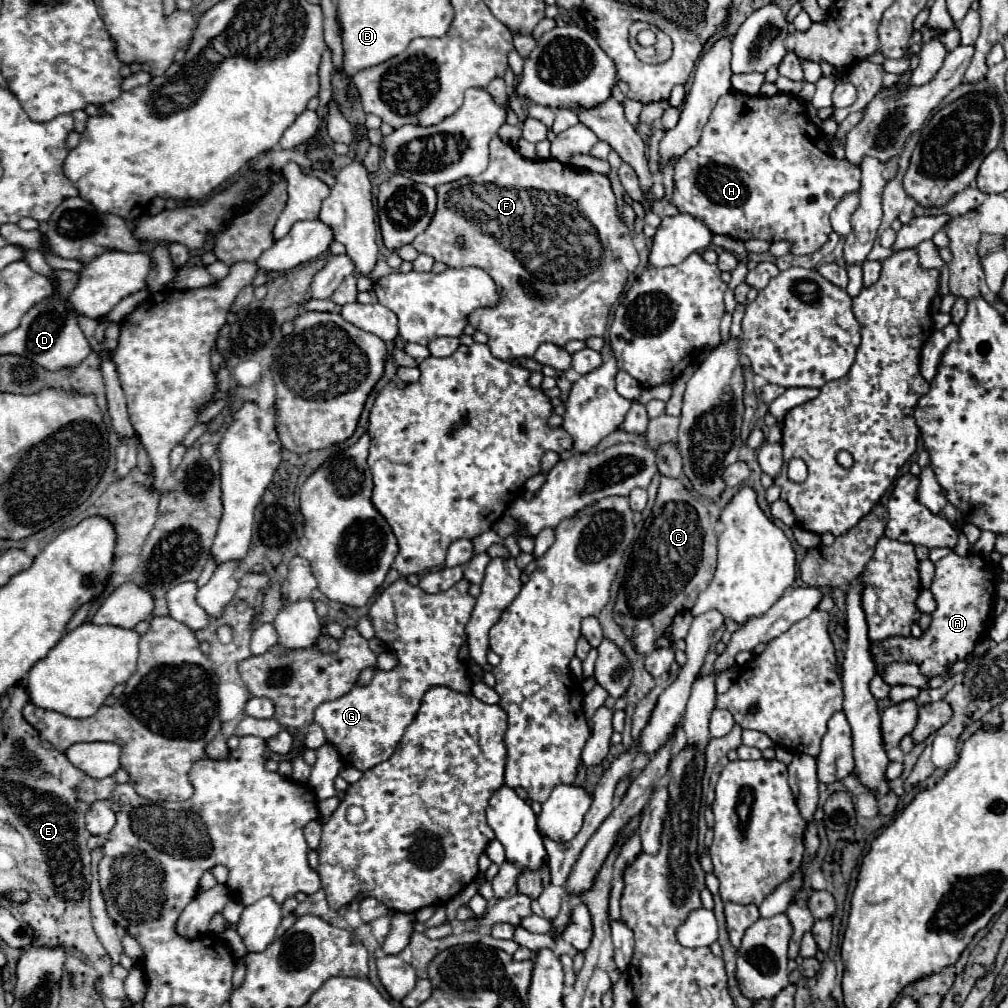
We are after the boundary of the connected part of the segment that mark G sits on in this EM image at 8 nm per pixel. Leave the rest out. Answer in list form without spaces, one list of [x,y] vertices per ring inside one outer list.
[[[404,580],[390,584],[370,606],[368,618],[376,638],[394,652],[398,664],[390,672],[376,670],[366,686],[354,686],[348,694],[324,702],[316,708],[316,722],[324,728],[328,742],[340,752],[342,762],[360,772],[388,760],[406,726],[414,720],[420,700],[434,686],[448,686],[456,692],[470,692],[472,682],[466,666],[458,660],[458,650],[466,642],[464,626],[472,614],[474,598],[468,594],[468,582],[460,580],[440,594],[426,594]]]

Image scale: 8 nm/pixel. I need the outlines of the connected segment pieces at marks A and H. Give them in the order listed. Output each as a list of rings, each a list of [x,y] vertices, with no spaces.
[[[950,552],[948,556],[936,562],[936,576],[932,582],[932,594],[938,602],[938,608],[932,612],[932,624],[922,634],[922,638],[888,638],[872,646],[878,672],[888,662],[916,662],[920,670],[928,676],[946,676],[948,666],[956,660],[964,660],[966,654],[984,638],[992,624],[992,602],[996,598],[992,574],[976,566],[976,556],[958,556]]]
[[[730,90],[728,94],[720,96],[720,100],[716,102],[716,106],[714,106],[714,110],[710,114],[710,120],[704,126],[704,132],[702,132],[702,138],[700,138],[698,146],[690,148],[684,154],[684,158],[680,158],[680,162],[676,162],[674,182],[680,184],[680,186],[674,188],[674,194],[672,194],[670,202],[680,212],[688,212],[688,214],[704,220],[714,234],[724,234],[724,236],[730,236],[730,238],[736,238],[736,240],[742,240],[742,242],[744,240],[752,240],[752,238],[766,240],[766,242],[786,240],[786,242],[790,242],[790,254],[806,256],[806,254],[812,254],[812,252],[820,250],[820,246],[828,240],[828,234],[832,232],[828,216],[834,210],[834,206],[840,202],[840,198],[844,198],[846,194],[856,192],[860,188],[860,166],[848,162],[846,158],[838,160],[838,158],[832,156],[828,140],[826,140],[826,134],[820,128],[816,128],[816,124],[808,118],[806,108],[804,108],[804,104],[800,104],[798,98],[794,98],[790,94],[776,94],[772,98],[768,98],[768,96],[750,96],[750,94],[742,94],[738,90]]]

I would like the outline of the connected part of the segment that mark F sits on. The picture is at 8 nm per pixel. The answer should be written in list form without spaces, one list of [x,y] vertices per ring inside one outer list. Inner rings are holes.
[[[496,136],[490,142],[490,164],[488,164],[486,172],[482,172],[480,176],[474,176],[474,178],[462,178],[462,180],[444,184],[440,188],[436,188],[436,192],[438,192],[436,216],[430,222],[428,230],[416,236],[412,246],[420,254],[432,256],[436,262],[444,262],[448,268],[476,266],[476,268],[482,268],[490,274],[490,278],[496,282],[496,288],[500,292],[500,302],[496,306],[486,306],[486,308],[480,308],[480,310],[474,310],[472,314],[468,314],[468,324],[488,336],[488,346],[490,346],[490,350],[496,358],[500,358],[500,360],[516,360],[516,358],[526,358],[526,356],[530,358],[530,356],[534,356],[536,348],[544,342],[552,342],[556,346],[566,346],[566,342],[570,342],[570,340],[586,340],[590,336],[602,336],[604,334],[610,308],[620,300],[628,276],[638,266],[638,252],[632,244],[628,228],[622,224],[622,220],[616,212],[616,196],[614,196],[612,184],[606,176],[578,172],[576,168],[572,168],[572,166],[568,168],[566,164],[556,162],[552,158],[548,158],[548,160],[526,160],[510,144],[502,142]],[[458,236],[464,236],[464,240],[466,240],[464,248],[456,248],[454,242],[456,242]]]

